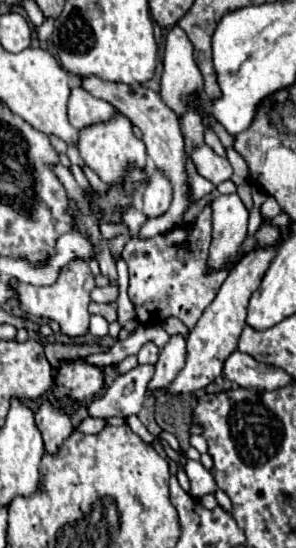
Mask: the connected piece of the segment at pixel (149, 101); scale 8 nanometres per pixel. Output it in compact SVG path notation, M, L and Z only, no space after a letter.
M90 76L90 78L82 78L82 88L86 88L92 96L110 102L118 112L122 112L134 126L138 126L142 130L142 134L144 134L142 140L146 144L148 158L172 182L174 200L172 200L170 210L164 216L160 216L158 220L148 220L142 226L142 230L138 232L138 236L140 238L152 238L156 234L180 228L182 226L182 214L190 206L190 200L188 200L188 192L190 190L188 190L188 178L186 178L186 170L184 170L184 162L186 162L184 140L182 140L182 134L180 134L180 126L178 126L176 114L162 102L158 92L154 92L154 90L142 86L142 84L132 84L132 86L130 84L116 84L116 82L106 82L106 80Z

